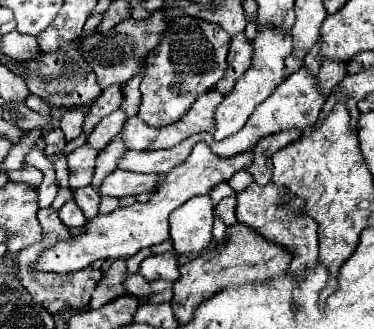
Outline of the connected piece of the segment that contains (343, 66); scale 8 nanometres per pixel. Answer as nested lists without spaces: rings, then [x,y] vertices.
[[[323,59],[321,71],[319,71],[319,85],[325,89],[325,95],[331,93],[331,89],[347,75],[347,63],[337,59]]]

